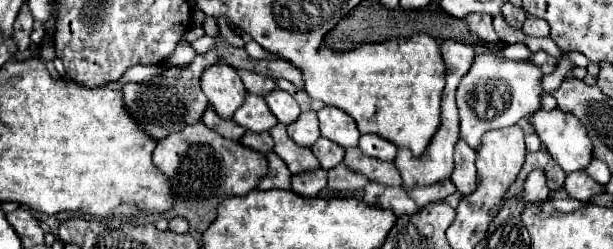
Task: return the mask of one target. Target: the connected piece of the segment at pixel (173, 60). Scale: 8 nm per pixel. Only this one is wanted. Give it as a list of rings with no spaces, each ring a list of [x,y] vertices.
[[[183,38],[183,40],[177,44],[175,52],[165,60],[165,66],[171,68],[171,66],[183,66],[183,64],[189,64],[189,62],[193,60],[193,56],[195,56],[193,48],[191,48],[189,42]]]

